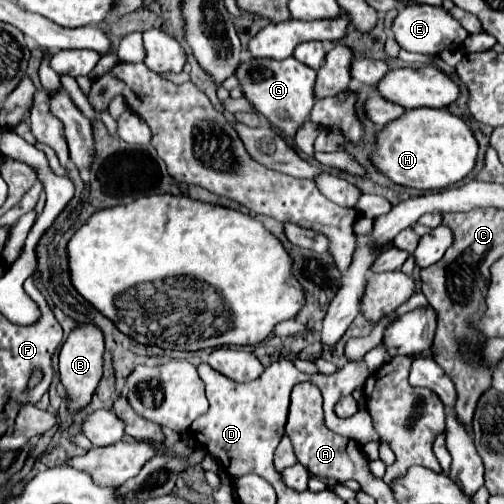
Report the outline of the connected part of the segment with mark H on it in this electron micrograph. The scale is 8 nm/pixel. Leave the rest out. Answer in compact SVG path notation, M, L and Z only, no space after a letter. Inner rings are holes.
M412 109L400 119L388 123L374 151L376 167L394 183L412 189L446 189L466 179L478 155L478 141L472 129L458 117L442 109Z

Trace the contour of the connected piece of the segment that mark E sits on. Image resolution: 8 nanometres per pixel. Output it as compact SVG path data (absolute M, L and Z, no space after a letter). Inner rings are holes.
M408 5L404 7L392 25L394 37L398 45L406 51L424 53L424 55L436 55L444 49L458 49L464 39L468 37L468 31L442 7L430 7L430 5Z

